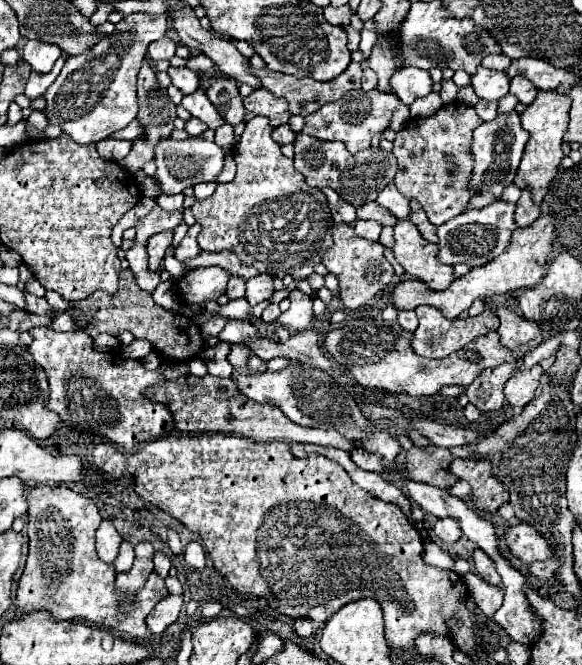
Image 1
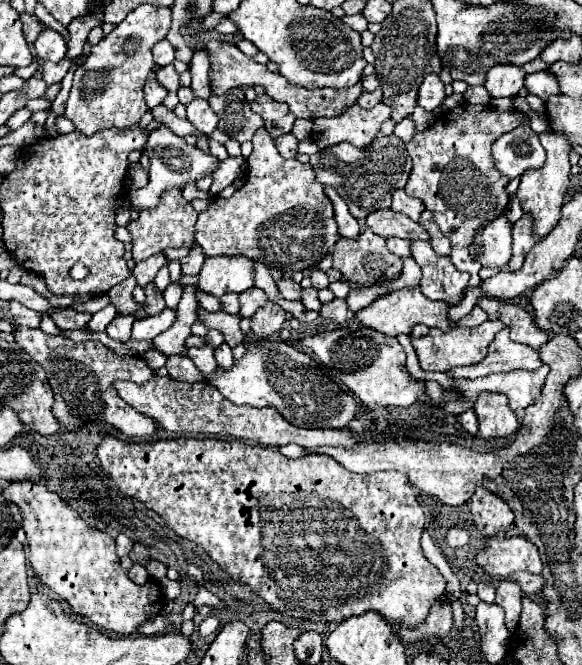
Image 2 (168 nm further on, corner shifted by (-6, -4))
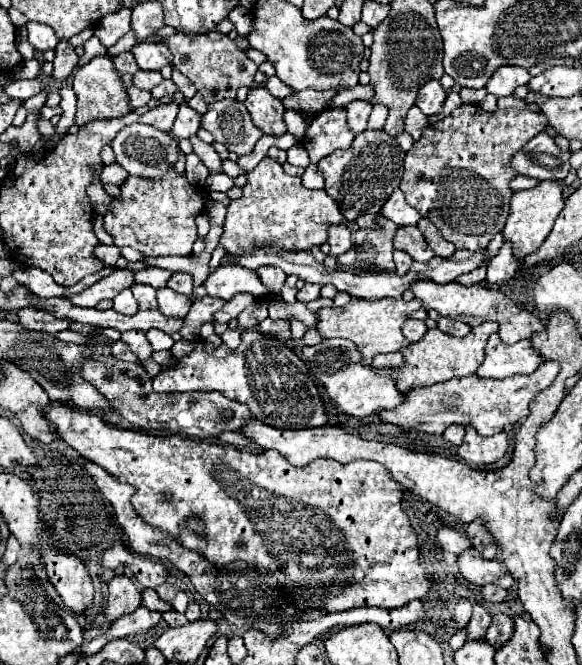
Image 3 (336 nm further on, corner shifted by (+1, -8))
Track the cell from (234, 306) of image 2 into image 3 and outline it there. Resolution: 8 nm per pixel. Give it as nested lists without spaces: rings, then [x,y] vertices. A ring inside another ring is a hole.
[[[213,296],[195,298],[195,300],[193,300],[193,306],[191,306],[191,310],[189,310],[189,314],[185,316],[183,328],[179,330],[181,336],[183,336],[185,340],[197,338],[201,324],[211,322],[211,320],[213,320],[213,314],[215,314],[223,304],[225,304],[225,302],[223,302],[221,298],[213,298]]]

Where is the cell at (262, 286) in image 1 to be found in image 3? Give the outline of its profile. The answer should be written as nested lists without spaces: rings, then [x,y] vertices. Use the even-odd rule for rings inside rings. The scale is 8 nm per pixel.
[[[237,294],[237,296],[233,296],[229,302],[225,302],[225,306],[223,306],[219,312],[213,314],[213,320],[227,324],[229,320],[237,318],[239,312],[241,312],[243,308],[247,308],[249,304],[253,304],[253,302],[255,302],[253,296],[249,296],[249,294]]]

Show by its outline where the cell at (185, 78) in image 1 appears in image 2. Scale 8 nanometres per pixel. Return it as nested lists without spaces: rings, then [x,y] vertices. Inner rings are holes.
[[[172,64],[160,68],[160,70],[156,72],[156,80],[158,80],[164,88],[168,88],[170,92],[176,92],[176,90],[180,88],[180,74],[174,70]]]

